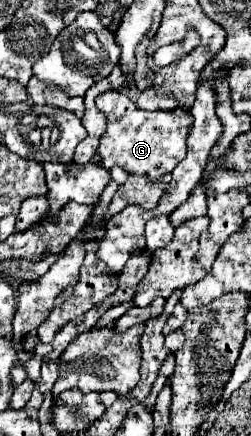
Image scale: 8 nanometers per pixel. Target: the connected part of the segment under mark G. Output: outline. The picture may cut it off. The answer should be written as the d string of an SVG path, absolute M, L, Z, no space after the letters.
M109 90L101 96L97 96L97 102L109 102L105 108L111 110L107 114L107 130L101 136L101 142L97 149L97 154L103 158L105 168L121 166L129 174L139 174L139 176L149 176L149 178L159 178L163 174L169 174L185 156L187 152L187 134L191 130L191 114L185 110L173 110L173 112L147 112L135 108L135 102L123 92Z

